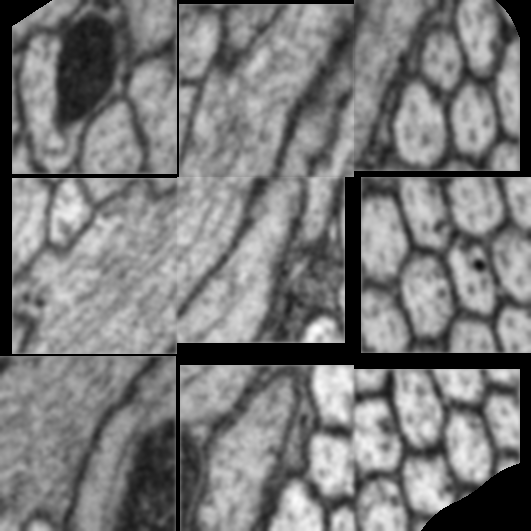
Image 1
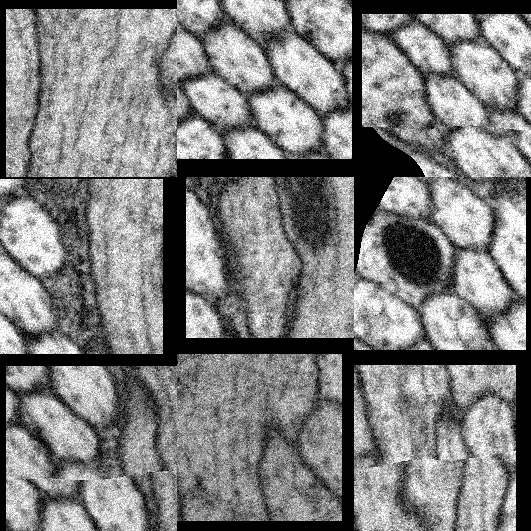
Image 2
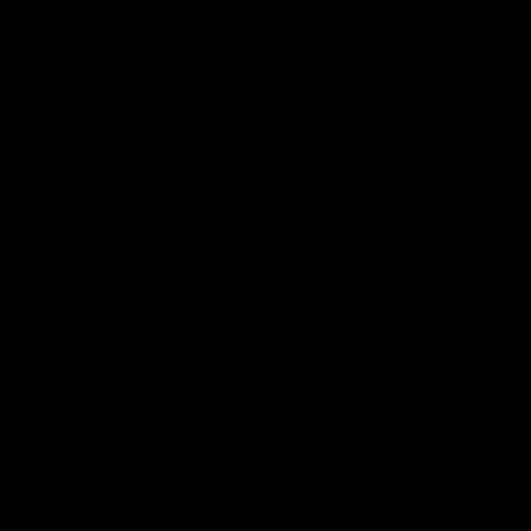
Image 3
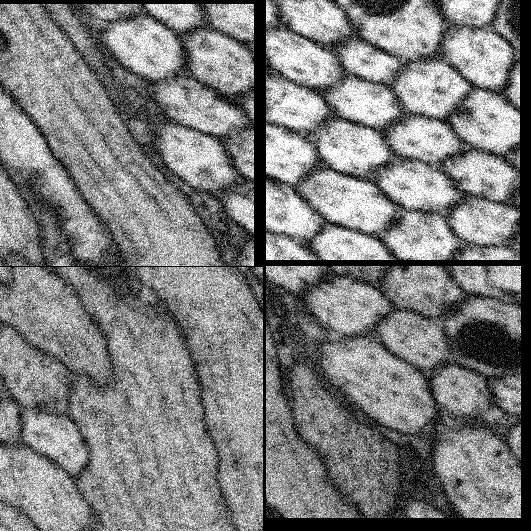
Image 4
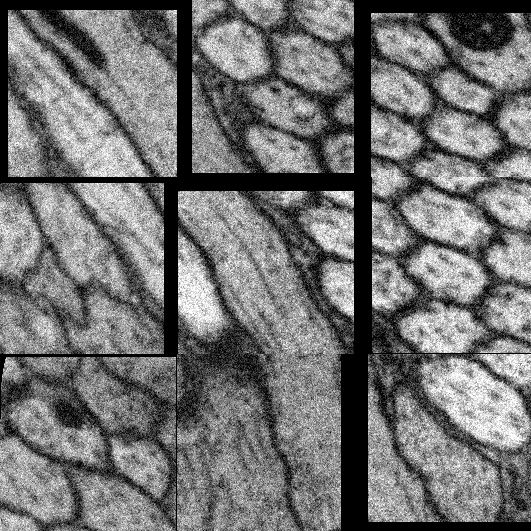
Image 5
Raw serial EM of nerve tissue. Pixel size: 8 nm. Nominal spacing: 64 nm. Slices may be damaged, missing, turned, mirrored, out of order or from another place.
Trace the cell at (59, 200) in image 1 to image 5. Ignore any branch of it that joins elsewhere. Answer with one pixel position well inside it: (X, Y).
(141, 460)

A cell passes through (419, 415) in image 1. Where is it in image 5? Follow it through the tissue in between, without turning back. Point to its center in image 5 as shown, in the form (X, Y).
(458, 223)

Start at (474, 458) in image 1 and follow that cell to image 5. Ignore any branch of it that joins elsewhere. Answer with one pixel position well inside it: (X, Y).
(524, 207)

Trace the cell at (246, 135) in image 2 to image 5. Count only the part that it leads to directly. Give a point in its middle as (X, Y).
(456, 132)

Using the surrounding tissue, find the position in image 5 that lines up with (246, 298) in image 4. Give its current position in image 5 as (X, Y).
(326, 326)

